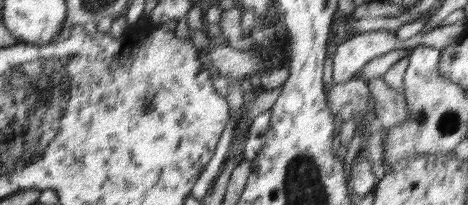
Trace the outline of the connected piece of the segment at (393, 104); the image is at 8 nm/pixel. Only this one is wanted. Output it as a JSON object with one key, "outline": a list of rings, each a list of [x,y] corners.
{"outline":[[[384,76],[368,81],[374,98],[376,120],[382,129],[396,126],[408,116],[407,102],[402,89],[390,89]]]}

